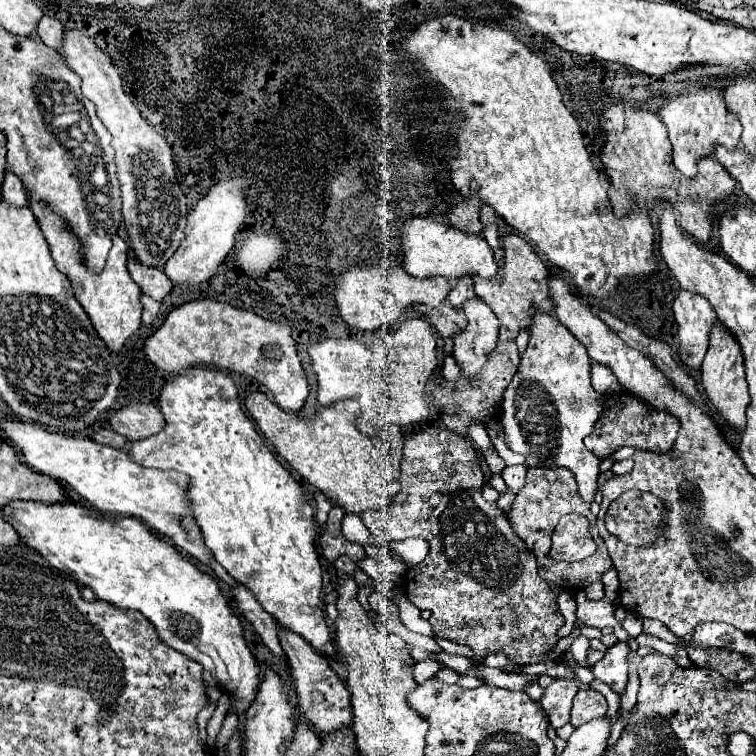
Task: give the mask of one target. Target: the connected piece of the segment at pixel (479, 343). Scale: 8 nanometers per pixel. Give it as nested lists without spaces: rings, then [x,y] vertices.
[[[469,300],[463,308],[469,324],[467,328],[453,338],[455,350],[453,356],[461,366],[461,374],[477,384],[477,374],[487,362],[489,354],[495,350],[499,340],[499,320],[491,312],[491,308],[481,300]]]

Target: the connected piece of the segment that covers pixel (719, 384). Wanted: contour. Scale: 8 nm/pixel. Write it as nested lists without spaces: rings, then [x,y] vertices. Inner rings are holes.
[[[717,324],[717,328],[713,328],[711,332],[711,346],[701,366],[701,384],[705,388],[707,400],[715,406],[717,414],[725,420],[725,424],[737,432],[743,432],[745,410],[749,406],[749,390],[747,390],[747,380],[745,380],[743,354],[741,354],[737,340],[721,324]]]

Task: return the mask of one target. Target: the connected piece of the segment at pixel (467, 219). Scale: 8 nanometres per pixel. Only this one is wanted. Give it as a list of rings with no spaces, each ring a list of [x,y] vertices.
[[[471,196],[471,198],[465,198],[461,204],[453,206],[451,210],[451,226],[461,230],[461,232],[467,232],[467,234],[481,234],[483,226],[481,226],[481,198],[479,196]]]

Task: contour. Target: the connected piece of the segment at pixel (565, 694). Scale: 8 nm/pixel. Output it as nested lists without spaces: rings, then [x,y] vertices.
[[[555,680],[551,686],[545,688],[541,704],[547,712],[547,718],[553,728],[561,728],[569,722],[571,702],[577,694],[577,684],[573,680]]]

